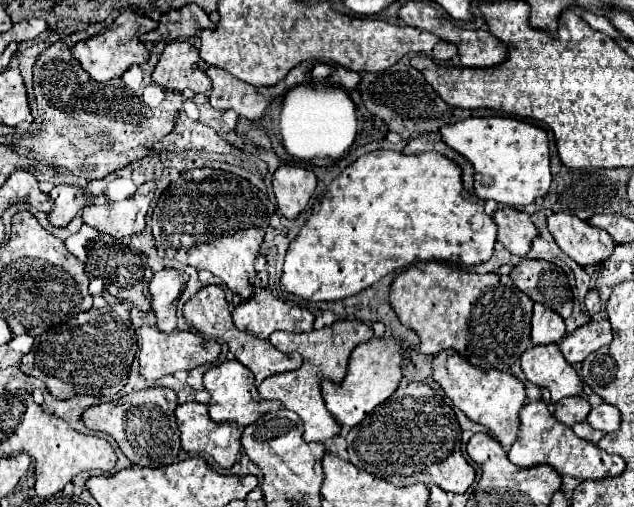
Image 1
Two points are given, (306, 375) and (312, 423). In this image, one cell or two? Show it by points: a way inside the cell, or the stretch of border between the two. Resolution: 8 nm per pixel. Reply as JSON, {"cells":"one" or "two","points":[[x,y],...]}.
{"cells":"one","points":[[318,417]]}

